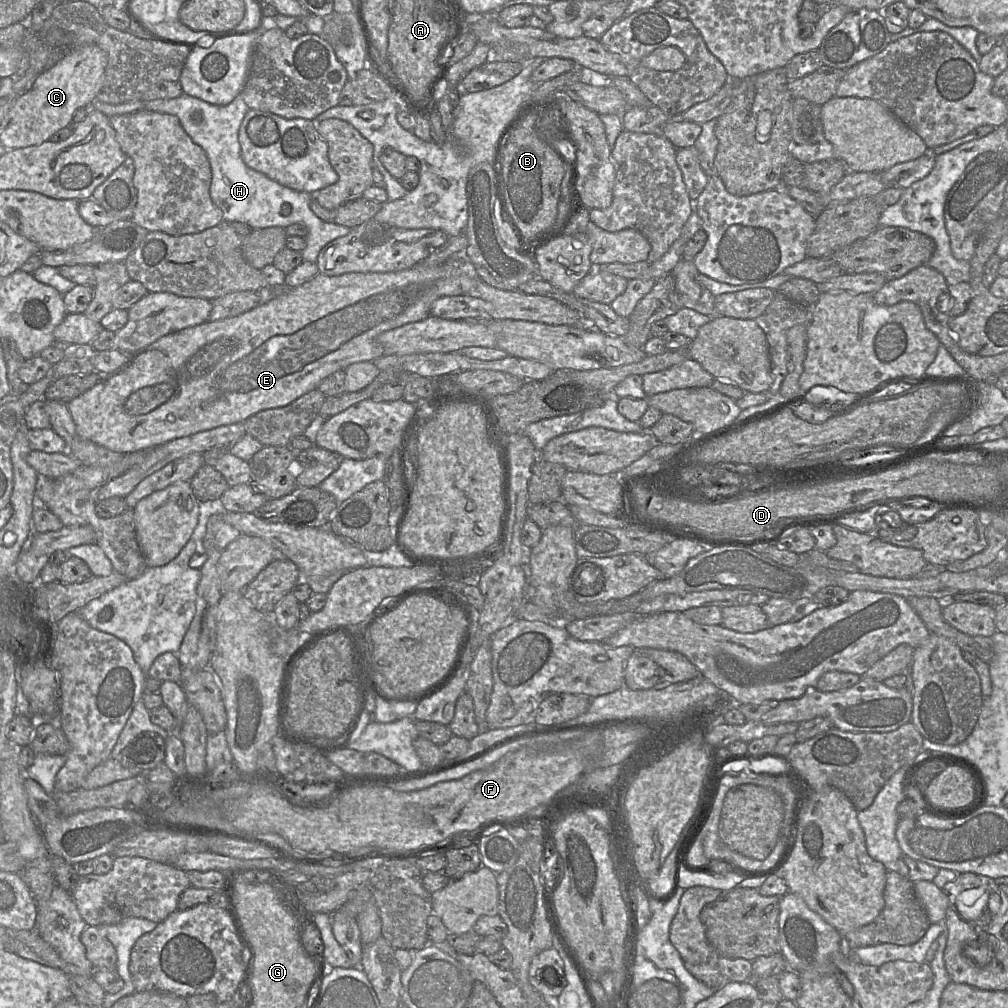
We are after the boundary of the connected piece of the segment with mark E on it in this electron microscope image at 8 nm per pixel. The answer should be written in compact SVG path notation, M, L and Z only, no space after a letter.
M420 263L410 269L384 273L350 272L338 276L318 273L307 282L294 288L285 288L269 301L260 303L253 309L238 316L217 321L206 321L159 338L150 345L128 355L128 361L125 365L112 374L104 375L98 384L69 401L67 406L75 422L77 433L83 438L119 453L148 451L177 438L223 425L244 422L250 416L262 410L290 404L309 391L317 389L320 382L334 372L345 370L353 363L374 361L383 356L385 354L384 349L377 342L377 337L382 332L398 328L407 323L423 320L430 316L431 305L435 300L443 296L456 295L462 295L462 289L458 286L458 277L447 277L443 264L437 267L428 267Z

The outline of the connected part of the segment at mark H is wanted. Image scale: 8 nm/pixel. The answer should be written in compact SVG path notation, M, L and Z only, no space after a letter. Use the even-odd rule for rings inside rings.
M185 93L177 98L149 100L143 103L147 110L176 116L192 141L205 151L211 168L210 197L222 211L224 221L245 223L252 229L274 226L286 228L294 223L302 223L308 232L304 237L306 247L301 251L301 255L303 261L315 263L326 244L351 231L347 226L325 222L317 217L310 208L313 199L310 193L283 186L245 164L241 156L238 134L250 108L241 95L225 106L212 105ZM196 111L202 114L200 123L194 123L191 118Z

